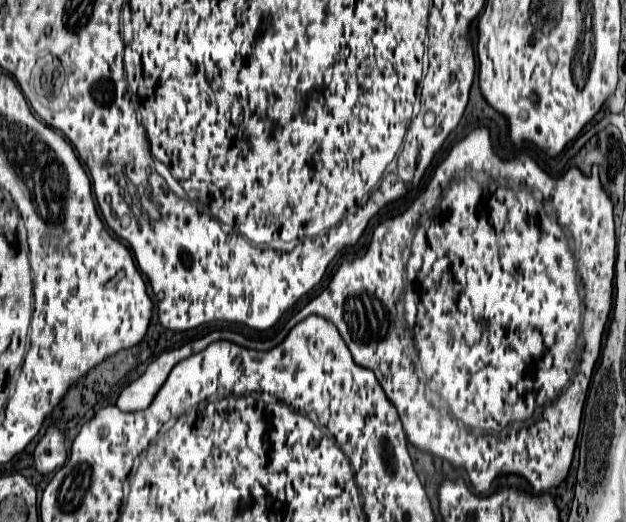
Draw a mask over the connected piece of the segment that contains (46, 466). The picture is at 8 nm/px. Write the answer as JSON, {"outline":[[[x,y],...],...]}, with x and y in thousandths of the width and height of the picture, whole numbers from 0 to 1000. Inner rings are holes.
{"outline":[[[77,818],[73,830],[67,833],[67,841],[61,845],[58,864],[54,864],[58,898],[67,910],[77,910],[86,898],[102,891],[105,872],[109,872],[109,864],[105,864],[105,833],[102,833],[102,826],[96,818]]]}

